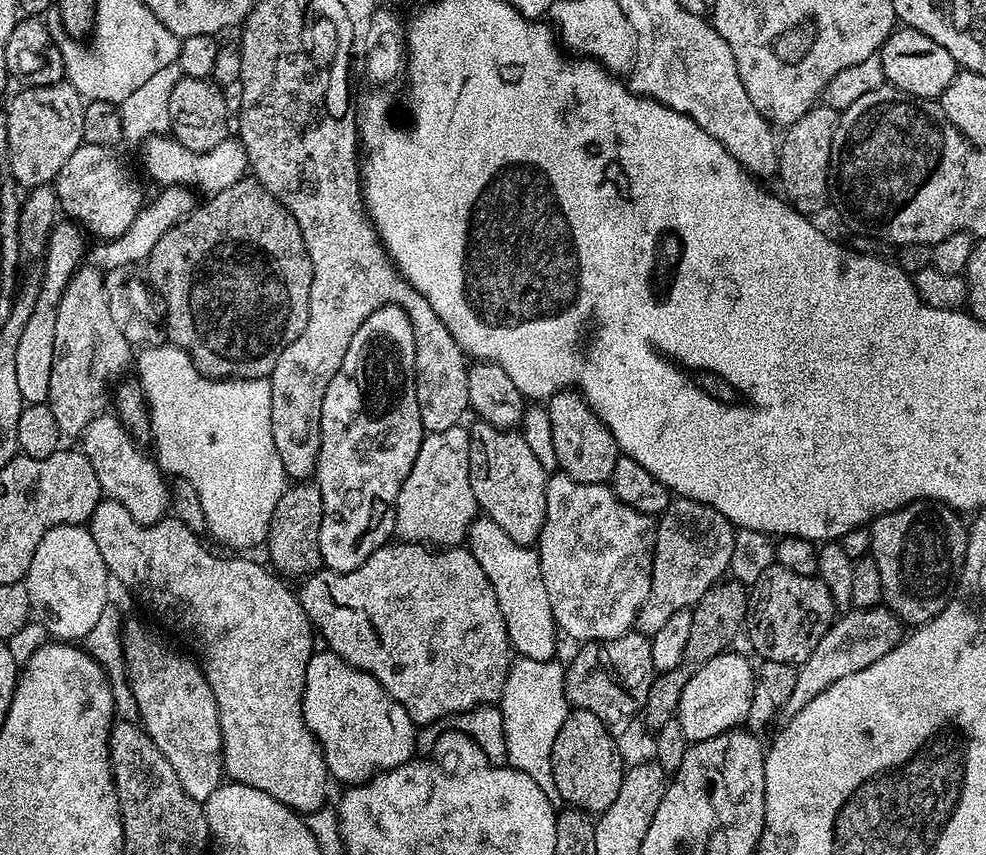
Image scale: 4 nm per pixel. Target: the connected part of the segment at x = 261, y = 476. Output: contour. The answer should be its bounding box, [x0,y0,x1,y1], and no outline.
[135,342,286,548]

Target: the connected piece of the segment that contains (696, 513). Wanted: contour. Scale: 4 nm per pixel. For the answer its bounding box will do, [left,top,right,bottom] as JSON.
[633,497,736,638]

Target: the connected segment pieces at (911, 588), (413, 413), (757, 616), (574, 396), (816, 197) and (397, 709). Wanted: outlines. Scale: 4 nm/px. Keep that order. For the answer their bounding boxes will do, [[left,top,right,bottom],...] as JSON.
[[870,500,968,626],[314,304,425,572],[750,566,838,665],[546,390,622,484],[778,102,840,217],[304,651,418,786]]

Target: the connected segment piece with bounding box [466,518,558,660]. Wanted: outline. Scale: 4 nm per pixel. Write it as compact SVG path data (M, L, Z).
M476 518L468 531L466 547L482 566L490 586L494 586L494 598L502 610L506 622L509 645L517 657L525 660L550 660L557 655L558 629L554 610L550 606L550 594L546 594L546 582L542 582L540 554L535 547L514 542L498 522Z

